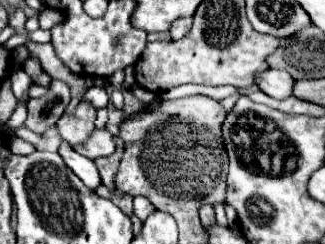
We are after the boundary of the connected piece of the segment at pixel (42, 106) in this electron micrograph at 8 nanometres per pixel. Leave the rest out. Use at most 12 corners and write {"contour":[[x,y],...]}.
{"contour":[[53,80],[49,94],[27,102],[25,126],[43,134],[63,116],[69,86]]}

